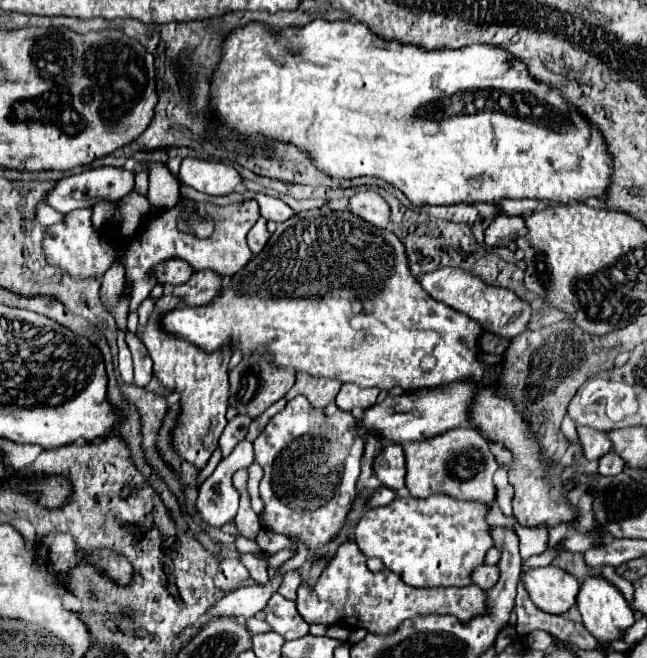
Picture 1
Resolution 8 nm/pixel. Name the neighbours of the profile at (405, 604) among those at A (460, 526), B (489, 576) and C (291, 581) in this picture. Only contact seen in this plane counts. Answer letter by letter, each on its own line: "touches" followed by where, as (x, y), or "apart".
A: touches (423, 587)
B: touches (477, 586)
C: touches (298, 589)

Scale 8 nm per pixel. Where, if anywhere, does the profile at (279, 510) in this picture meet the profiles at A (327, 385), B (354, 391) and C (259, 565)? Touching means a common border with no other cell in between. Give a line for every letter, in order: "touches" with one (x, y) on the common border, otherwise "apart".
A: touches (310, 402)
B: touches (341, 408)
C: apart

